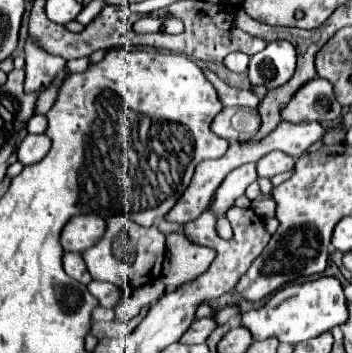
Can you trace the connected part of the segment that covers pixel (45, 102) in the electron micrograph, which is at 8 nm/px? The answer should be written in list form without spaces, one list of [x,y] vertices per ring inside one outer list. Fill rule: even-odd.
[[[62,72],[62,74],[58,74],[58,78],[54,80],[54,84],[52,84],[52,86],[48,86],[44,92],[40,92],[40,94],[38,94],[34,114],[46,114],[46,110],[50,110],[50,108],[52,108],[52,104],[54,104],[54,100],[56,100],[56,90],[58,90],[58,84],[60,84],[60,80],[62,80],[62,78],[64,78],[64,72]]]

